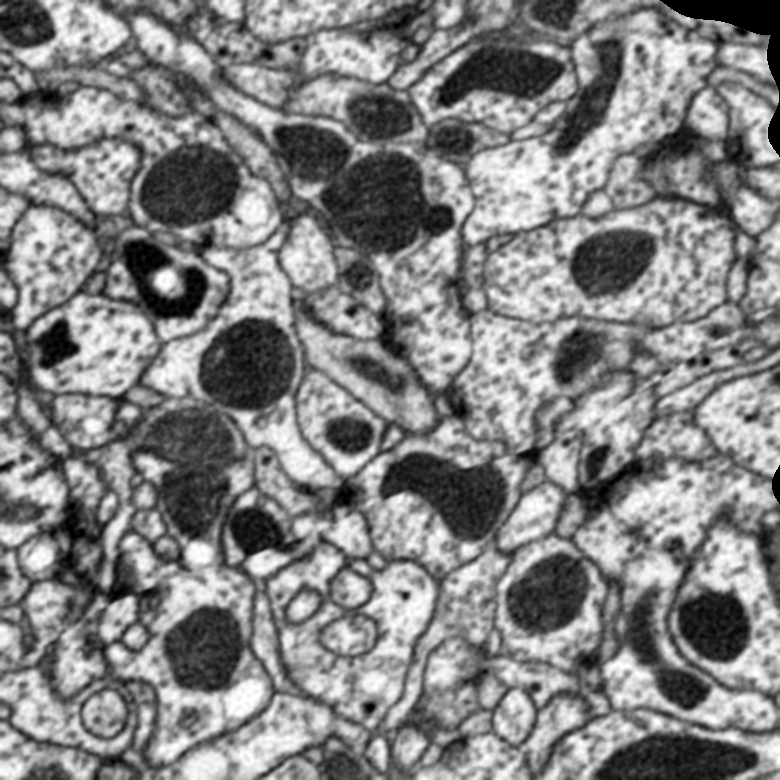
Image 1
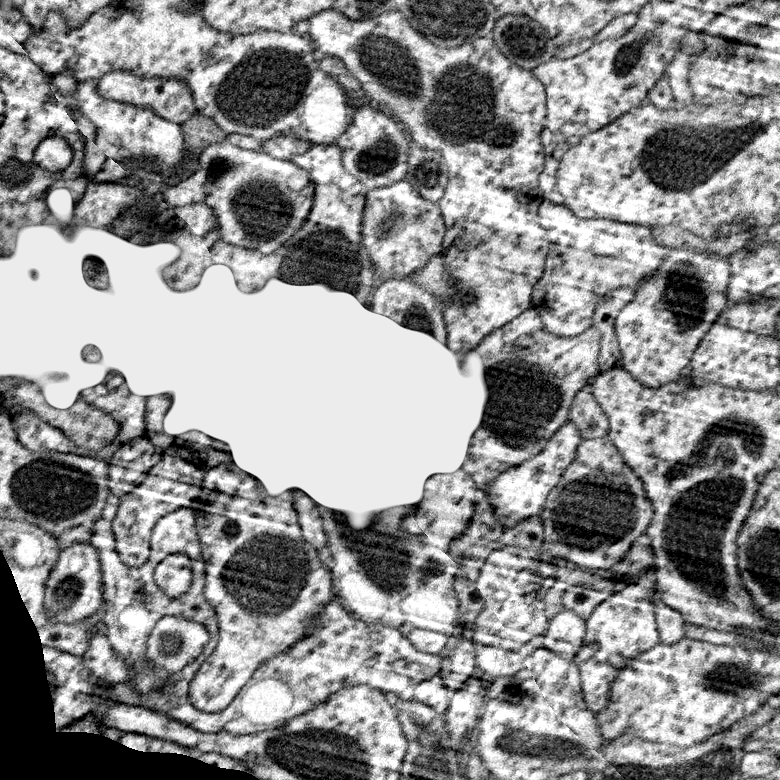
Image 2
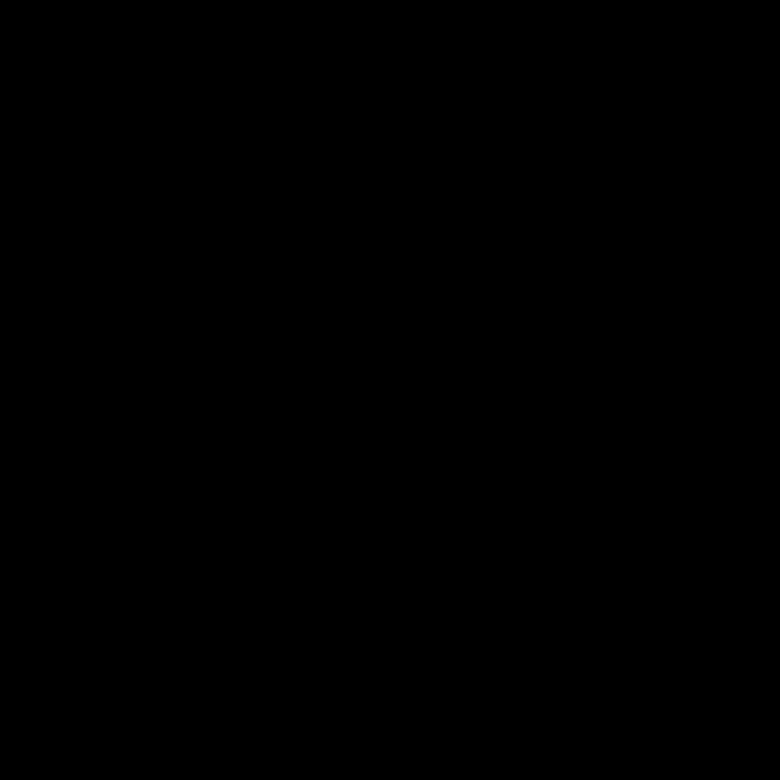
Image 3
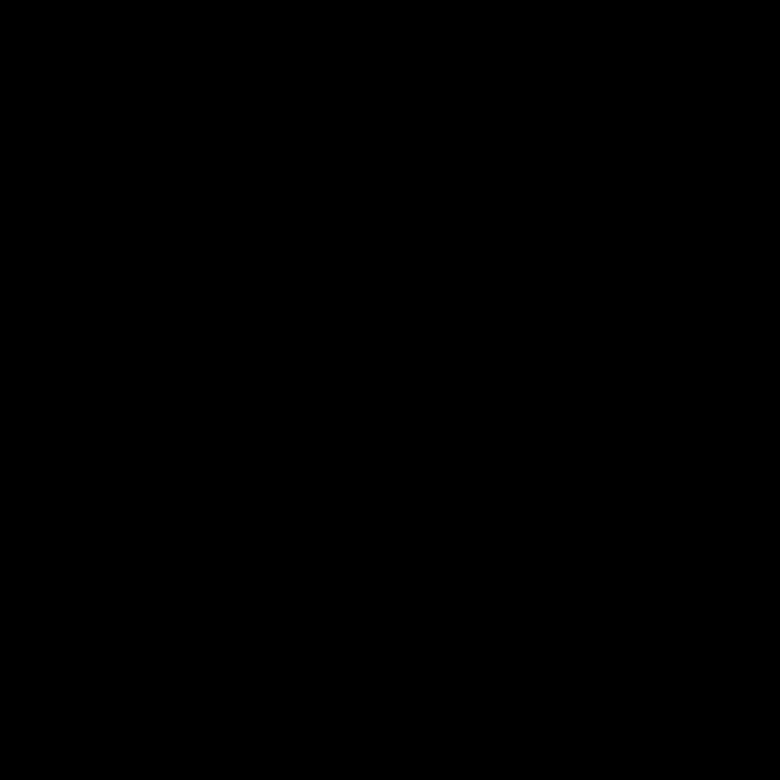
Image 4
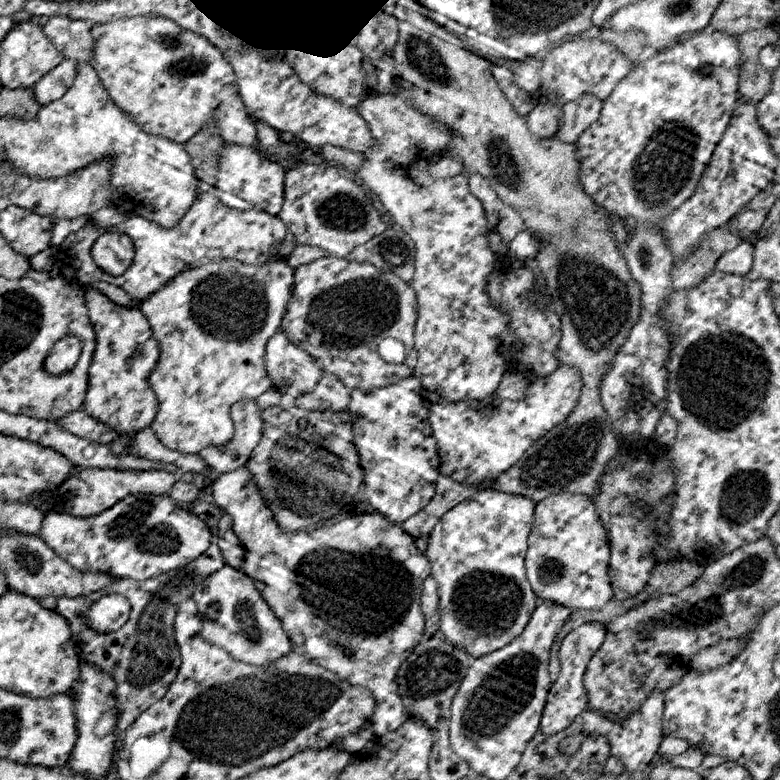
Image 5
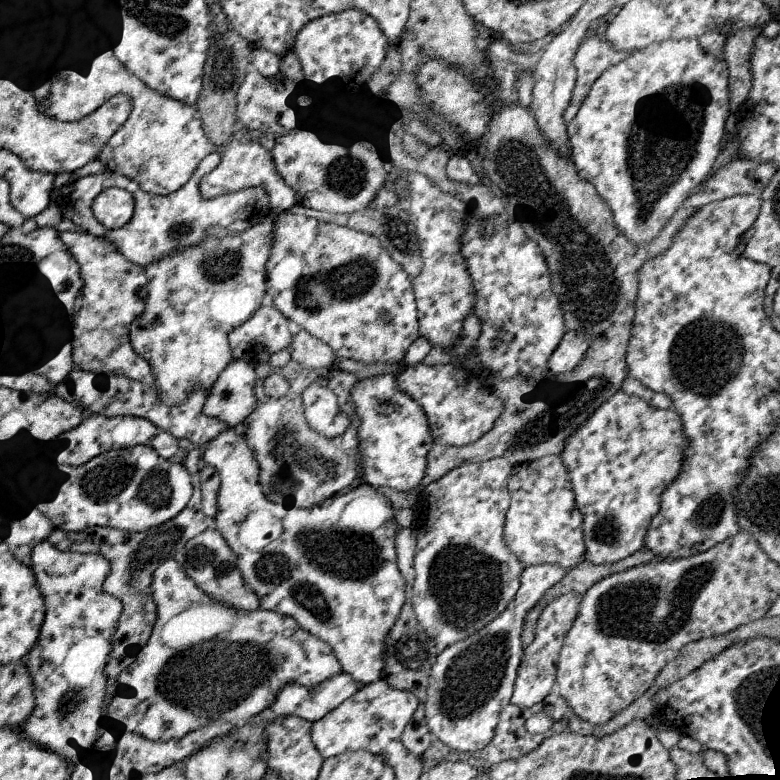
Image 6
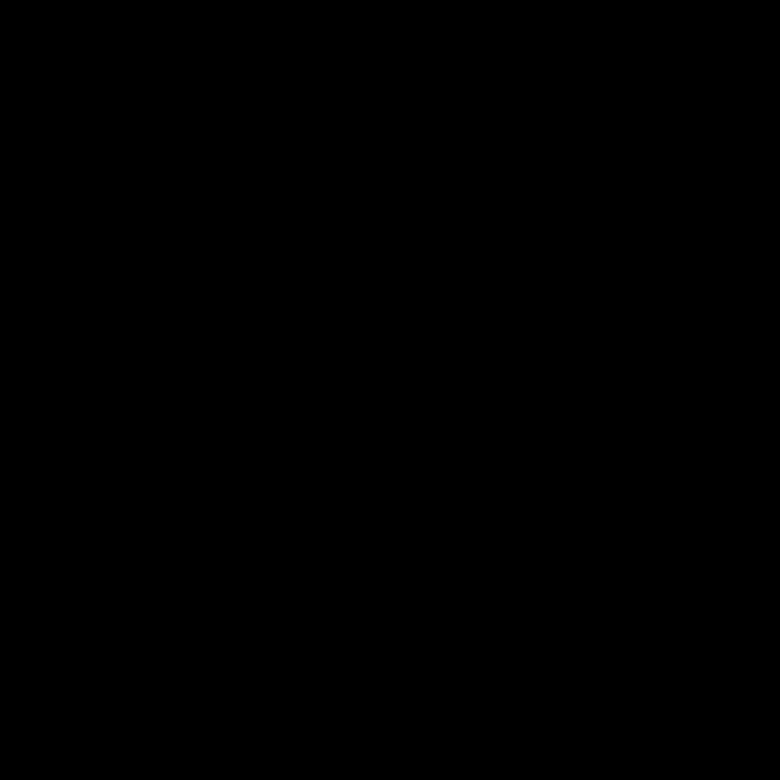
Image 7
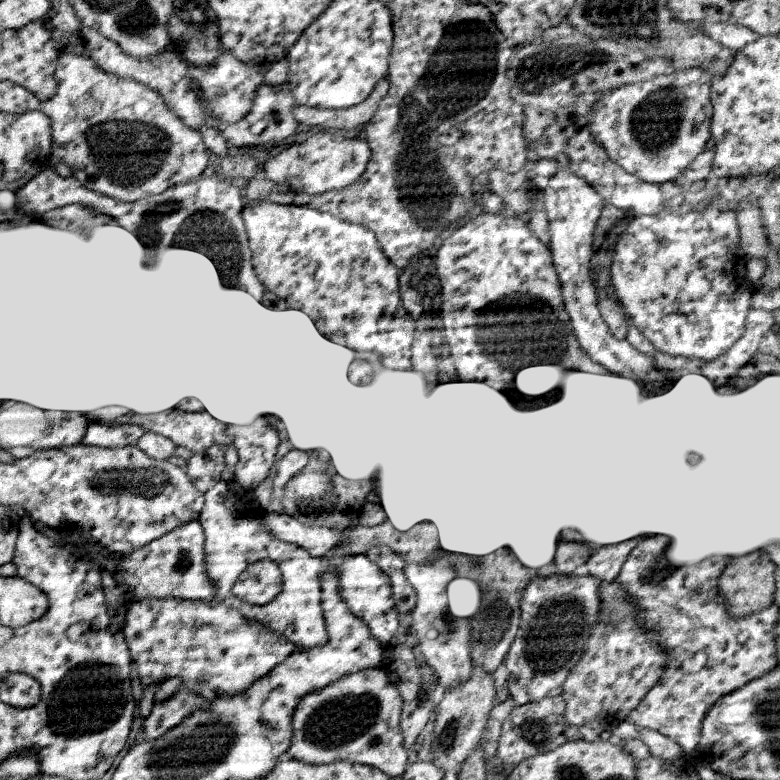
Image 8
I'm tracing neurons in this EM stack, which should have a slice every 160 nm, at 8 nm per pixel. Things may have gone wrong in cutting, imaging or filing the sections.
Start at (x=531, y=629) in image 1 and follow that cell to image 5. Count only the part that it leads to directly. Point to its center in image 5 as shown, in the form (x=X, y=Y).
(x=566, y=559)

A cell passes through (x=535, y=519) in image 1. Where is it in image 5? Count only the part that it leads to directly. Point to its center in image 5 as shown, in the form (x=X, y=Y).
(x=476, y=552)

